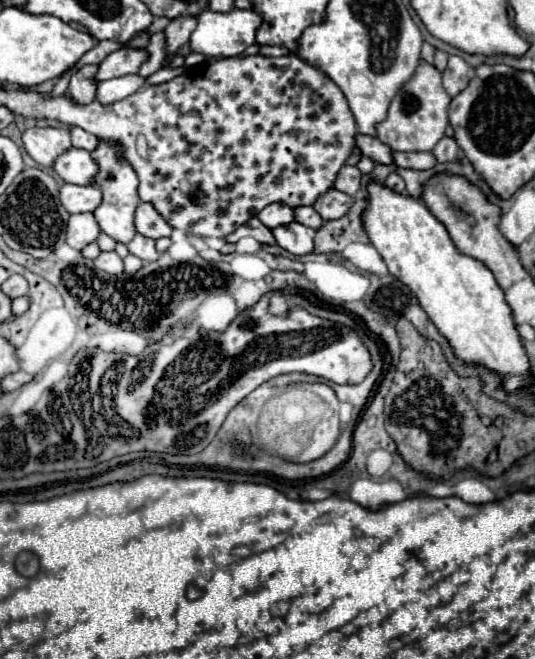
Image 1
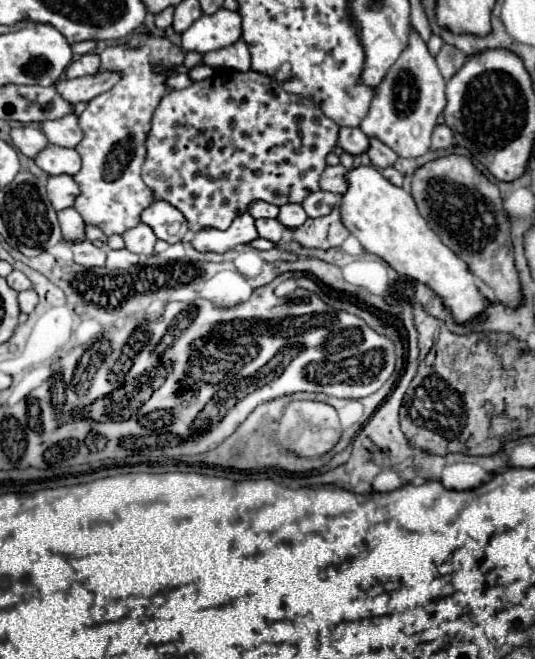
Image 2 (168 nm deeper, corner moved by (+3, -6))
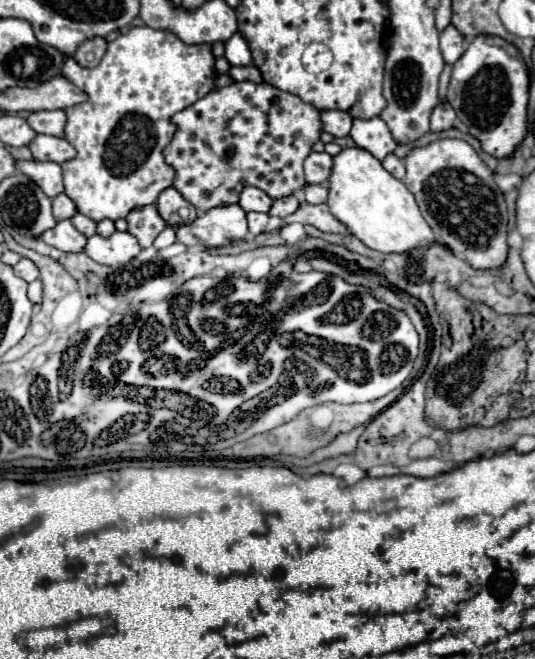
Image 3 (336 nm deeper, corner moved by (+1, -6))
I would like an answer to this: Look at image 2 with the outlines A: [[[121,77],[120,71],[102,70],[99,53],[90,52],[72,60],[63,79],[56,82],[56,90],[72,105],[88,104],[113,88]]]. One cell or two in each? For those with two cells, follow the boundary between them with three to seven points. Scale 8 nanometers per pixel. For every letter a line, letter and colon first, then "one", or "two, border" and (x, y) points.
A: two, border (100, 68), (93, 73), (83, 76), (63, 78)

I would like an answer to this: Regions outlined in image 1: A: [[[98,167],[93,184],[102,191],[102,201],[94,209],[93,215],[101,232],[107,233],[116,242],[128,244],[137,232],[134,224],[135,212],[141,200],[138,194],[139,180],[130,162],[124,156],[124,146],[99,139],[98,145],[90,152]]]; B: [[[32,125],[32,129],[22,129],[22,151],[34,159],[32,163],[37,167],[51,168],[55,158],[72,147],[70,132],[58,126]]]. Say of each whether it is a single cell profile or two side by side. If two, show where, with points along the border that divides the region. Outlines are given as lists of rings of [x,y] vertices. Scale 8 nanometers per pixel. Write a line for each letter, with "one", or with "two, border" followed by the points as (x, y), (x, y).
A: one
B: one

